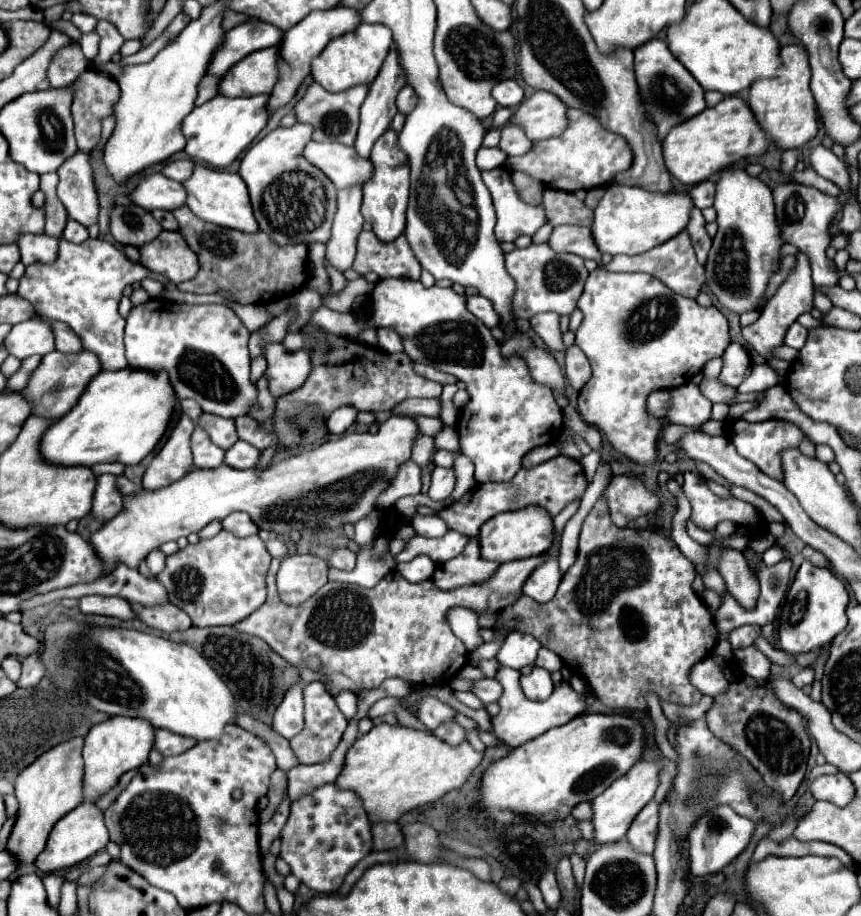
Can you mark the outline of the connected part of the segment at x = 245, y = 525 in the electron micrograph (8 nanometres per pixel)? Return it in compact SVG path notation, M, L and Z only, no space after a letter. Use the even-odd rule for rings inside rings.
M232 512L230 516L226 516L226 518L222 520L222 530L232 532L232 534L238 536L238 538L246 538L246 536L258 534L256 524L254 524L254 522L248 518L248 514L244 514L244 512Z

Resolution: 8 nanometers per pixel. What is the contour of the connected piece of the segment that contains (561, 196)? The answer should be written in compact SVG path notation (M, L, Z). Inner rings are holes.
M550 188L544 192L544 210L546 210L546 222L554 228L562 224L590 226L594 218L594 212L574 194Z

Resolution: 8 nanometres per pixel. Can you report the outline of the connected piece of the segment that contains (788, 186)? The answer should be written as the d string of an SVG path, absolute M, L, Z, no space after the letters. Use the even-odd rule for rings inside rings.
M784 182L778 188L772 190L774 194L774 206L776 206L776 220L780 226L780 238L786 244L796 246L804 254L808 254L810 264L812 264L812 274L818 274L814 280L814 286L836 286L838 284L838 268L832 260L826 258L826 248L830 244L830 222L838 214L838 204L836 198L822 194L820 190L794 184L794 182Z

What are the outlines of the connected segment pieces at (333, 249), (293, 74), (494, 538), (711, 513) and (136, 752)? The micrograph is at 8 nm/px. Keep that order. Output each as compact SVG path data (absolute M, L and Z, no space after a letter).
M350 186L338 190L338 210L334 216L332 238L326 244L326 258L340 272L348 270L354 262L356 254L356 238L364 226L364 218L360 214L362 206L362 186Z
M336 6L336 8L324 10L324 12L312 12L302 22L298 22L290 30L286 30L284 38L282 38L282 44L280 44L280 60L278 60L280 82L276 84L276 88L270 94L268 110L278 110L284 104L288 104L294 98L294 94L296 94L298 86L302 84L302 80L310 74L312 58L316 58L316 54L322 54L324 46L328 46L328 42L332 38L338 38L340 34L346 34L348 30L356 30L356 26L360 22L362 20L360 20L358 10L348 10L348 8Z
M526 506L524 510L504 512L490 518L480 530L480 550L482 558L504 564L510 560L520 560L548 552L552 546L552 538L554 538L552 516L546 510L540 510L540 506Z
M686 472L682 488L692 504L690 518L700 528L712 530L712 528L716 528L718 522L732 520L736 524L744 524L752 530L758 530L760 516L754 506L750 506L748 502L742 502L738 498L722 500L722 498L714 496L712 490L708 488L706 480L702 480L702 476L698 472Z
M108 718L108 722L96 724L84 738L84 800L94 802L98 796L110 790L124 772L146 764L152 742L154 730L148 726L148 722L140 722L140 718Z

